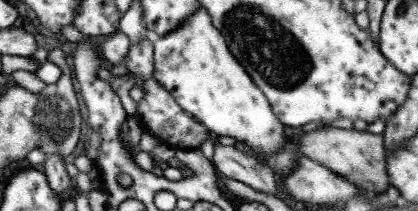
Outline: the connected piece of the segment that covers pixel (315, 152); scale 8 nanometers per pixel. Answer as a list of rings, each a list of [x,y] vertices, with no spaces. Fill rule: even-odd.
[[[328,127],[328,129],[304,133],[298,145],[300,145],[300,153],[304,153],[308,159],[328,167],[332,173],[344,177],[346,181],[350,181],[362,191],[380,195],[380,193],[386,193],[390,187],[382,135],[372,135],[368,131],[348,131],[348,129]]]

